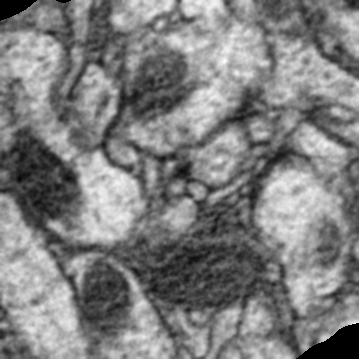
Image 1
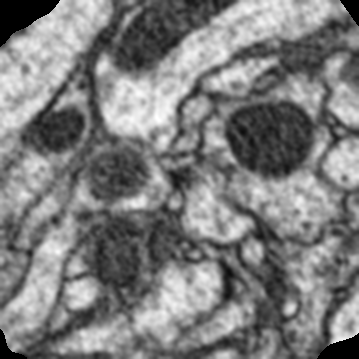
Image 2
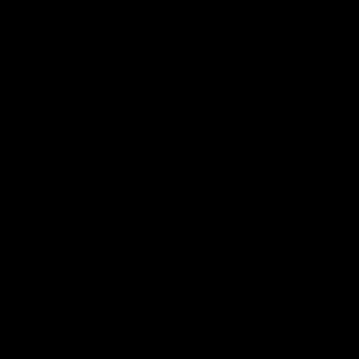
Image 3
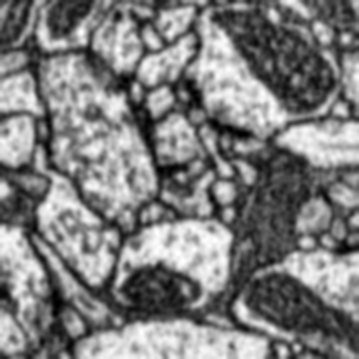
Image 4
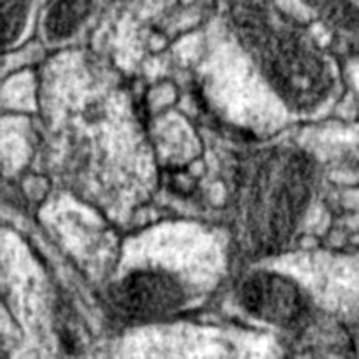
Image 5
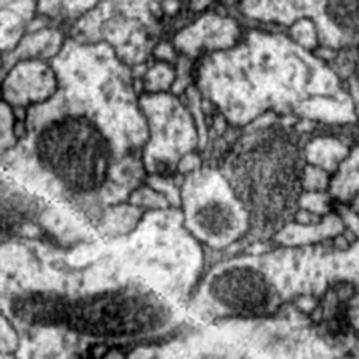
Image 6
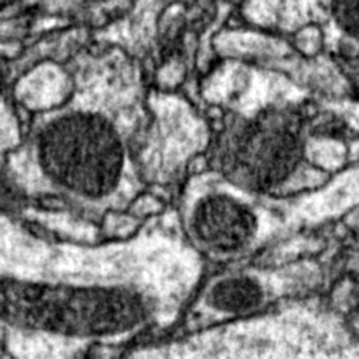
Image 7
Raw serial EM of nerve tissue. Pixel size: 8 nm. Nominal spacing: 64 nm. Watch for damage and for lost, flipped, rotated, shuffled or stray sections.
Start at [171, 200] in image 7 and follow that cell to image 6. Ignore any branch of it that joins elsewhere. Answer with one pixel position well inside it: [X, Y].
[164, 184]

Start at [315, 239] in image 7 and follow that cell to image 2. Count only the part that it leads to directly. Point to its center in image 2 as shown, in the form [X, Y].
[52, 203]

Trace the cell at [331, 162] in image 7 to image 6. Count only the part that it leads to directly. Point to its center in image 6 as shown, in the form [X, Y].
[326, 153]

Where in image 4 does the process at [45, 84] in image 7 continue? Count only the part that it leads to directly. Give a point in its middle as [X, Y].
[18, 93]

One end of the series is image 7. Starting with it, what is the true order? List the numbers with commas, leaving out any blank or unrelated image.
7, 2, 6, 1, 5, 4

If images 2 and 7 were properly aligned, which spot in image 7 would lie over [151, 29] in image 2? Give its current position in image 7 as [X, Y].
[107, 314]

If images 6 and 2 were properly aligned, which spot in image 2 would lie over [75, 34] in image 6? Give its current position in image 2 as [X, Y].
[344, 227]

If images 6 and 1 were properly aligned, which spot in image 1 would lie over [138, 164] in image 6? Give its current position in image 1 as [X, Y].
[175, 144]

